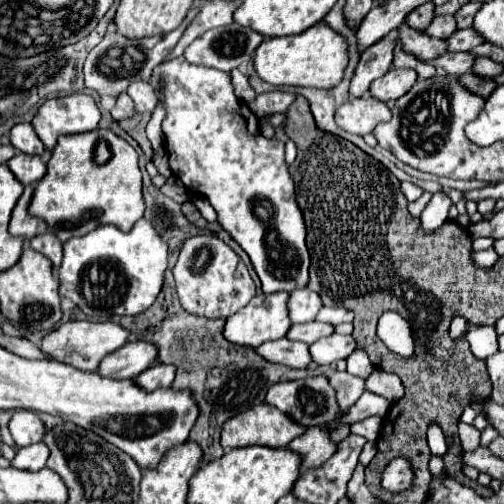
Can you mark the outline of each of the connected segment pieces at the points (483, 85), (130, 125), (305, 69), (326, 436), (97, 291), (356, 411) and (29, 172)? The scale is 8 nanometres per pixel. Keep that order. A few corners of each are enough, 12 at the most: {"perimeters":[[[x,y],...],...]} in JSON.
{"perimeters":[[[475,71],[459,77],[469,91],[485,97],[497,89],[493,79],[481,77]],[[133,115],[119,125],[139,143],[147,161],[153,159],[145,135],[149,115]],[[319,21],[265,39],[253,61],[271,85],[333,89],[349,63],[343,35]],[[329,425],[307,427],[289,445],[303,469],[323,465],[337,451]],[[145,219],[63,243],[59,295],[87,317],[139,315],[167,245]],[[365,391],[343,417],[355,423],[365,417],[385,417],[391,403]],[[17,153],[7,165],[23,185],[47,171],[41,157]]]}

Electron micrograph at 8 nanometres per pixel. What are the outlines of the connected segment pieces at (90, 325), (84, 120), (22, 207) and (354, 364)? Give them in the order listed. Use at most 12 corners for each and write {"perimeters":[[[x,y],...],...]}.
{"perimeters":[[[69,321],[43,337],[57,361],[95,371],[129,341],[117,323]],[[93,97],[47,99],[31,123],[43,145],[97,129]],[[31,187],[13,209],[9,233],[31,241],[47,231],[45,221],[27,213]],[[357,349],[347,359],[351,375],[367,379],[373,373],[365,349]]]}

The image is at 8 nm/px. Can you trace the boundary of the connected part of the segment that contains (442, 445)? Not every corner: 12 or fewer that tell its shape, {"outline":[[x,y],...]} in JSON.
{"outline":[[437,423],[429,425],[427,441],[433,455],[445,455],[447,443]]}

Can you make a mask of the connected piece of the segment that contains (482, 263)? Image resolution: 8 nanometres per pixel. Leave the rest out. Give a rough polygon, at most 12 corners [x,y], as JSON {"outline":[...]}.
{"outline":[[493,247],[473,251],[473,263],[493,267],[499,255]]}

